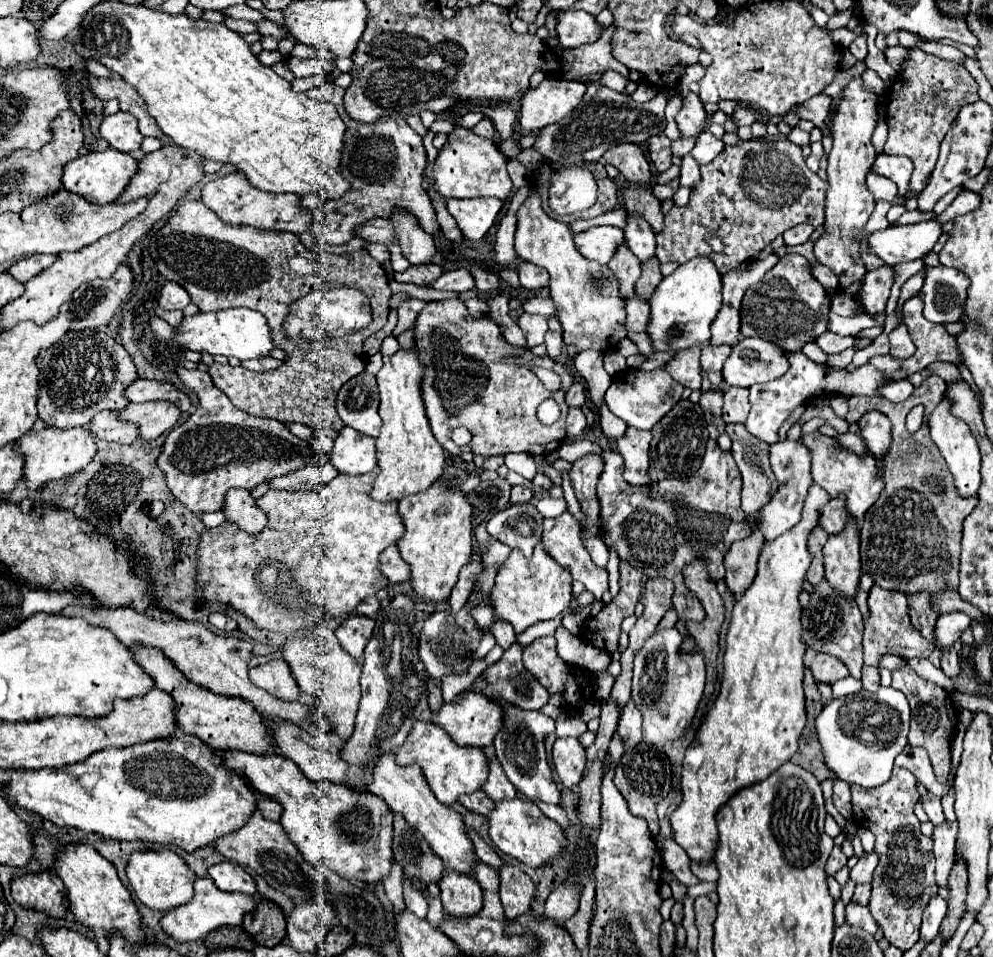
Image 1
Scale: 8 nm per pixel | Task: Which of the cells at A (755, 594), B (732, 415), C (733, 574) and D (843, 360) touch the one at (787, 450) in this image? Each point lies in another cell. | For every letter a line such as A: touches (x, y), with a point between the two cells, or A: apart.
A: touches (800, 518)
B: apart
C: touches (762, 533)
D: apart

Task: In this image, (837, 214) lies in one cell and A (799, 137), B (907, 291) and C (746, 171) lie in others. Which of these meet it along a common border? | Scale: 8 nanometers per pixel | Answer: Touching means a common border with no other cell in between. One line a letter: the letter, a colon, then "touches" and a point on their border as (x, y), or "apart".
A: apart
B: apart
C: touches (825, 202)

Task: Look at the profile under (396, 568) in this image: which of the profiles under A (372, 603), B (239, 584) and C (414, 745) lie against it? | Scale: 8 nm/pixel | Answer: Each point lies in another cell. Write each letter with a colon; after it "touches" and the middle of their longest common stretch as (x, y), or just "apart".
A: apart
B: touches (378, 563)
C: apart

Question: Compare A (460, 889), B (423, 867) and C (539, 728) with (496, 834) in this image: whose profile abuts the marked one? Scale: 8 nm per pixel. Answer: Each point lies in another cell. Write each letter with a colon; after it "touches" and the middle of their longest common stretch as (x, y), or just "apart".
A: apart
B: apart
C: touches (525, 797)

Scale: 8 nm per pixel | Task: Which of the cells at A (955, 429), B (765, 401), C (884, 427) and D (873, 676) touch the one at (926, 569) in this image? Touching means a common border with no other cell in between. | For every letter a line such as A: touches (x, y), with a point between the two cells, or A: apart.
A: touches (947, 465)
B: touches (863, 395)
C: touches (891, 433)
D: apart

